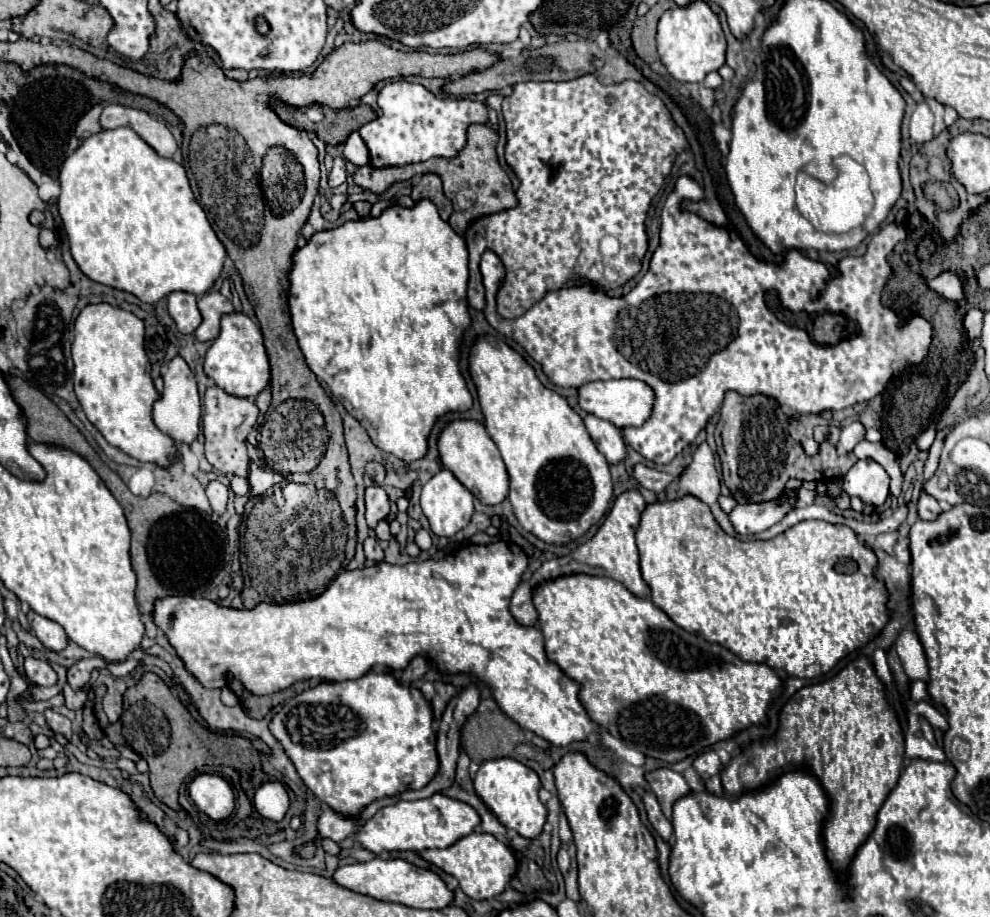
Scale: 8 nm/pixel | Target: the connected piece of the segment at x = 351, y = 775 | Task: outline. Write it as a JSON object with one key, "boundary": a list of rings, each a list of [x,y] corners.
{"boundary":[[[366,673],[364,677],[360,679],[354,679],[354,681],[342,681],[342,683],[322,683],[314,689],[306,689],[302,691],[300,695],[292,697],[290,701],[284,703],[282,711],[274,715],[272,723],[270,723],[270,731],[272,735],[282,743],[284,751],[288,753],[288,757],[292,759],[292,763],[296,765],[296,771],[300,775],[300,779],[306,783],[306,787],[322,801],[326,803],[332,811],[344,815],[344,817],[350,817],[350,819],[358,819],[362,809],[374,801],[380,801],[384,797],[394,797],[394,795],[400,795],[404,791],[410,791],[410,789],[422,789],[424,785],[430,783],[430,779],[438,773],[438,755],[436,755],[436,733],[432,729],[432,707],[430,703],[424,699],[424,695],[418,691],[418,689],[410,689],[410,687],[402,687],[392,675],[386,675],[386,673]]]}

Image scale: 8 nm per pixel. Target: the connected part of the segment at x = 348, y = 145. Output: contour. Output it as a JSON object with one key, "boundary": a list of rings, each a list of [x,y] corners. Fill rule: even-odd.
{"boundary":[[[352,133],[348,137],[348,141],[344,143],[344,159],[350,161],[356,167],[362,167],[362,165],[368,163],[368,159],[370,159],[368,151],[366,151],[366,145],[362,143],[358,133]]]}

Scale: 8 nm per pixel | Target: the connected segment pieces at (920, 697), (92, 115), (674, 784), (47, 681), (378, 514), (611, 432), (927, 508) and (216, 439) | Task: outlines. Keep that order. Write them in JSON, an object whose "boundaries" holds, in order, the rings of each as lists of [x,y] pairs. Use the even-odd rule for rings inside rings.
{"boundaries":[[[[910,680],[910,698],[912,702],[926,701],[932,704],[932,700],[927,692],[927,685],[920,680]]],[[[94,105],[94,107],[78,121],[78,127],[76,127],[76,131],[74,131],[76,139],[82,141],[82,139],[88,139],[90,135],[96,135],[96,133],[102,131],[102,127],[100,127],[100,123],[98,123],[100,113],[102,113],[102,105]]],[[[658,769],[646,775],[646,781],[650,783],[654,795],[658,797],[658,801],[662,803],[662,811],[664,815],[670,819],[672,817],[672,807],[674,803],[690,793],[690,787],[686,783],[686,779],[670,769]]],[[[28,657],[26,663],[24,663],[24,669],[26,669],[26,677],[36,683],[36,685],[56,685],[56,673],[54,669],[48,665],[48,661],[44,659],[34,659],[34,657]]],[[[380,485],[366,487],[366,521],[368,521],[368,527],[374,529],[378,525],[378,521],[388,517],[388,513],[390,513],[388,495],[386,495],[384,487],[380,487]]],[[[588,415],[584,419],[584,425],[586,425],[592,441],[596,443],[598,451],[606,457],[606,461],[610,465],[622,463],[628,457],[628,451],[626,451],[626,443],[622,439],[622,433],[610,421],[604,421],[604,419],[598,419],[594,415]]],[[[924,493],[920,495],[920,499],[918,499],[918,515],[920,515],[920,519],[934,521],[942,511],[944,511],[944,509],[940,507],[940,503],[938,503],[934,497],[924,495]]],[[[220,387],[206,389],[204,395],[204,415],[202,415],[202,429],[206,437],[206,459],[222,473],[232,473],[240,477],[248,477],[250,459],[246,453],[246,437],[252,431],[258,417],[258,407],[250,399],[228,395]]]]}

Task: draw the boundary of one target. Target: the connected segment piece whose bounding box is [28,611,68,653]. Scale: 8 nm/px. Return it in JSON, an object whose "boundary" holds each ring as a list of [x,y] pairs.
{"boundary":[[[34,611],[28,613],[28,621],[30,621],[32,631],[36,633],[36,637],[40,639],[40,643],[46,649],[50,649],[54,653],[60,653],[60,651],[66,649],[68,635],[64,633],[64,627],[62,625],[58,625],[56,621],[50,621],[50,619],[34,613]]]}

